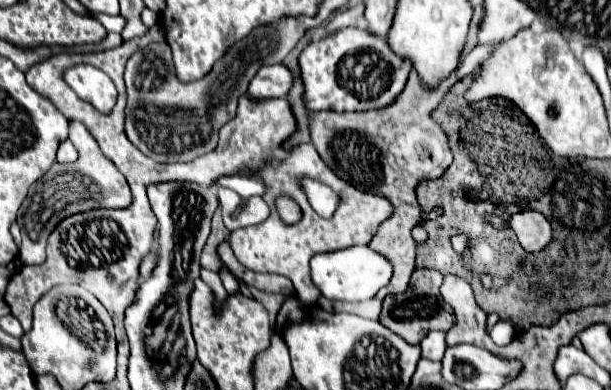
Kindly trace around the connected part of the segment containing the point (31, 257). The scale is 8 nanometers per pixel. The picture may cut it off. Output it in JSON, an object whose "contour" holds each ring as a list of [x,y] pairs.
{"contour":[[[71,122],[69,140],[79,152],[73,164],[53,164],[51,170],[31,186],[23,206],[19,208],[17,224],[21,228],[23,244],[19,250],[19,260],[23,264],[41,264],[45,260],[45,244],[55,226],[79,212],[93,208],[127,208],[131,204],[131,192],[125,176],[115,168],[115,164],[103,156],[95,138],[87,132],[81,122]]]}

